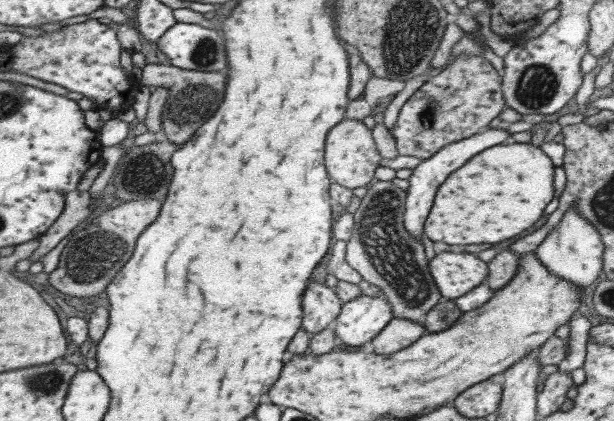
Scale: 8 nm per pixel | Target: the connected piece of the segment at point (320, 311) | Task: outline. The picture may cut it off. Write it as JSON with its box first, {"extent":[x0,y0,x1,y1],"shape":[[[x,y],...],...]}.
{"extent":[300,281,342,337],"shape":[[[309,281],[300,302],[302,310],[300,328],[309,337],[321,332],[339,315],[341,305],[342,302],[337,298],[333,288]]]}

